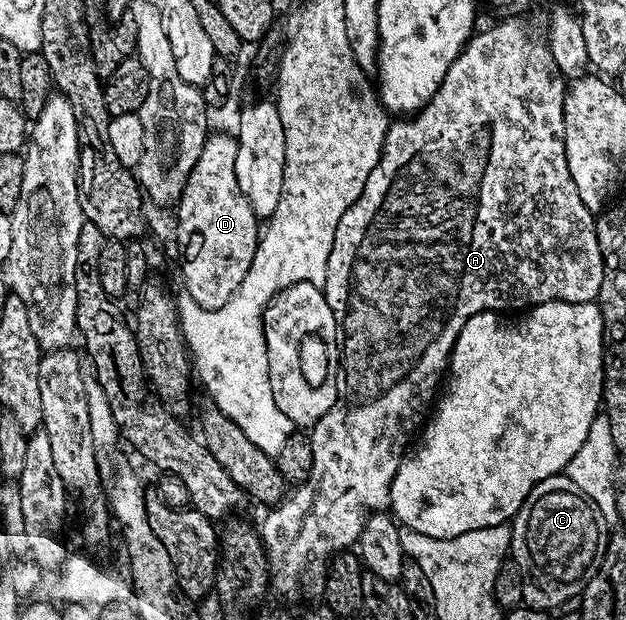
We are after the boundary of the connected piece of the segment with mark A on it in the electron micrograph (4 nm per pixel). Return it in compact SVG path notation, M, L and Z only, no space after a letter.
M522 20L500 21L503 21L500 25L495 25L492 29L480 28L472 36L457 55L457 59L453 59L449 71L445 71L441 87L437 87L435 94L422 109L414 115L392 120L388 124L383 154L377 167L373 167L371 174L365 177L365 187L361 195L353 203L353 207L349 207L349 211L341 215L341 223L337 223L337 235L329 251L327 274L321 282L321 288L329 307L333 307L333 315L341 334L341 396L325 416L310 426L313 467L309 475L302 483L296 484L278 505L266 510L267 518L261 524L263 549L267 553L269 585L283 597L297 596L302 585L307 585L309 592L318 594L327 582L327 567L331 558L336 553L350 550L358 542L363 525L372 511L383 511L390 506L391 484L408 452L407 440L416 436L433 405L433 397L431 401L427 393L440 388L461 327L465 327L465 323L469 323L473 315L492 311L523 311L530 306L550 301L585 303L595 301L599 296L603 278L603 256L595 234L597 221L589 207L581 203L581 195L577 195L577 187L573 187L573 175L569 175L569 163L565 159L563 104L568 82L559 72L546 40L539 38L538 41L535 37L527 37L526 27L519 22Z

